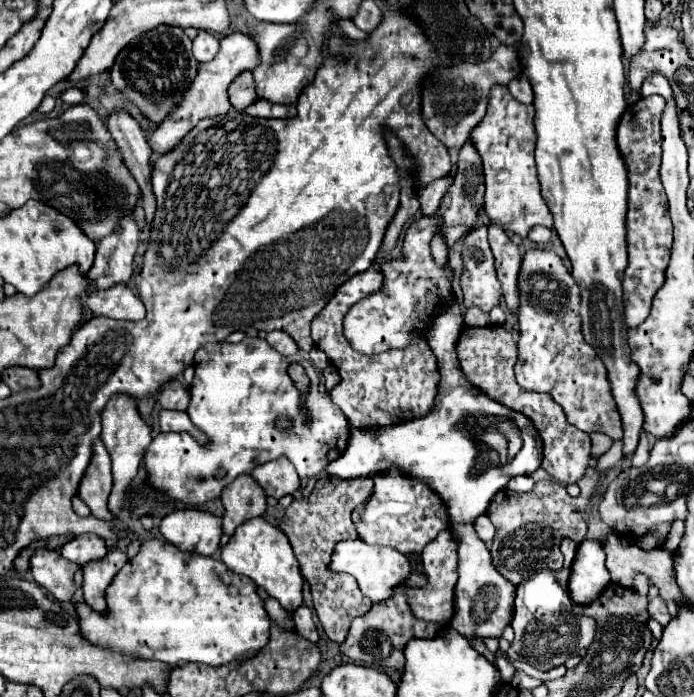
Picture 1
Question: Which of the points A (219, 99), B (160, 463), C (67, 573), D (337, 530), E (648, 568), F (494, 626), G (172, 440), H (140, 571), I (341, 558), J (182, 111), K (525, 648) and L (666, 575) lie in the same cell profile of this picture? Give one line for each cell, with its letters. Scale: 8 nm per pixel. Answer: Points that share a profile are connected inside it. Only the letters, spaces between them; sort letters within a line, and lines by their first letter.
A J
B G
C
D
E L
F
H
I
K

